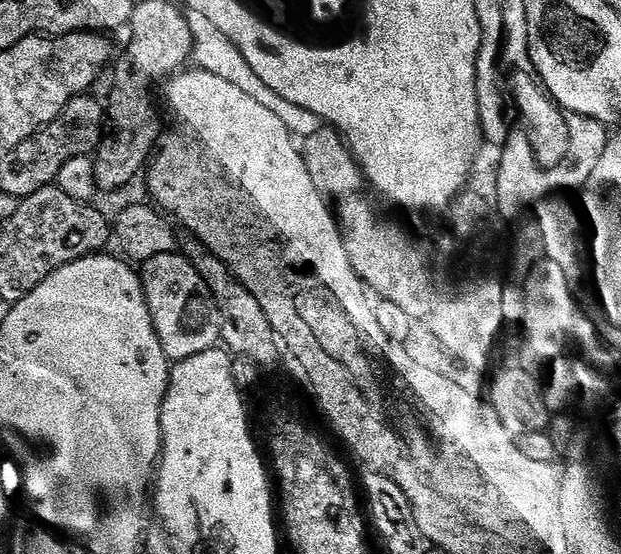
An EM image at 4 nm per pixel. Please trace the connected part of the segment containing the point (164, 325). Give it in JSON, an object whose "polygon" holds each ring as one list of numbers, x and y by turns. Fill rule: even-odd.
{"polygon":[[162,253,162,257,154,257,149,263,143,264,142,282,148,311,152,314,162,349,169,360,179,361,206,353,223,340,224,314,218,309,218,301,214,293,210,293,198,269,194,269,183,253]]}

